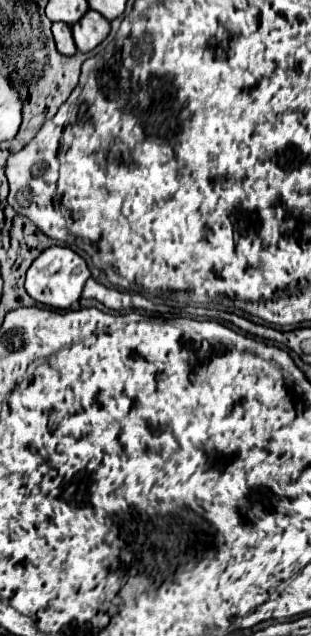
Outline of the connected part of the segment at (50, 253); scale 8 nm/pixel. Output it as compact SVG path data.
M48 247L38 255L38 259L30 265L26 275L26 291L38 303L50 305L54 309L68 309L82 295L82 287L90 277L86 261L74 253L70 247Z

